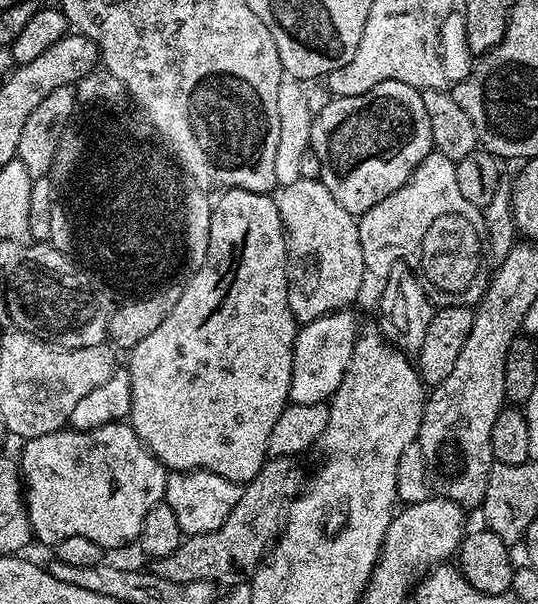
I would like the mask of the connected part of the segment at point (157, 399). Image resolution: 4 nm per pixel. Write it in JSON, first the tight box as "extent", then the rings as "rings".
{"extent":[127,187,299,485],"rings":[[[238,187],[222,190],[218,195],[221,196],[213,203],[211,237],[203,265],[181,288],[181,296],[179,301],[175,301],[175,309],[171,309],[171,313],[167,313],[167,318],[148,337],[143,337],[143,341],[139,341],[139,345],[135,345],[128,352],[127,370],[131,377],[131,409],[127,422],[135,429],[145,448],[169,471],[210,471],[219,473],[219,477],[227,477],[227,481],[244,485],[257,476],[259,469],[265,463],[269,455],[271,429],[275,429],[275,421],[279,421],[279,413],[283,413],[283,409],[290,404],[293,342],[297,336],[299,324],[297,318],[291,313],[291,305],[287,305],[289,249],[276,198],[269,193],[251,193],[247,189]]]}

